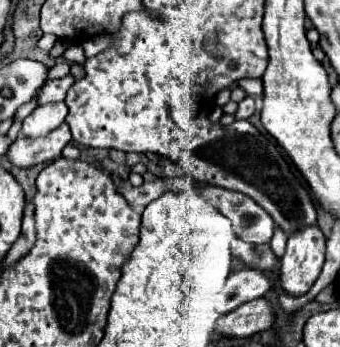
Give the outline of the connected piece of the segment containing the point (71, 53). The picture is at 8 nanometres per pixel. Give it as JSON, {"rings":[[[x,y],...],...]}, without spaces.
{"rings":[[[69,45],[63,53],[63,59],[71,61],[71,63],[83,63],[85,55],[83,55],[83,47],[81,45]]]}

